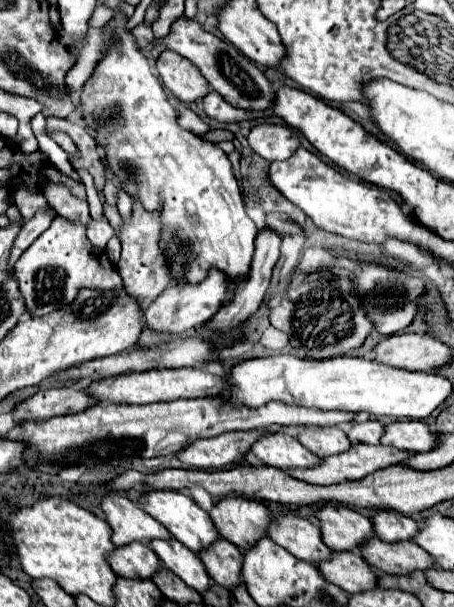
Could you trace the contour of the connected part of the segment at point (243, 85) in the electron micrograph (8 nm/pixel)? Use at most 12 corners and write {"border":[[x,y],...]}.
{"border":[[180,16],[166,46],[228,104],[266,110],[274,88],[234,44]]}

